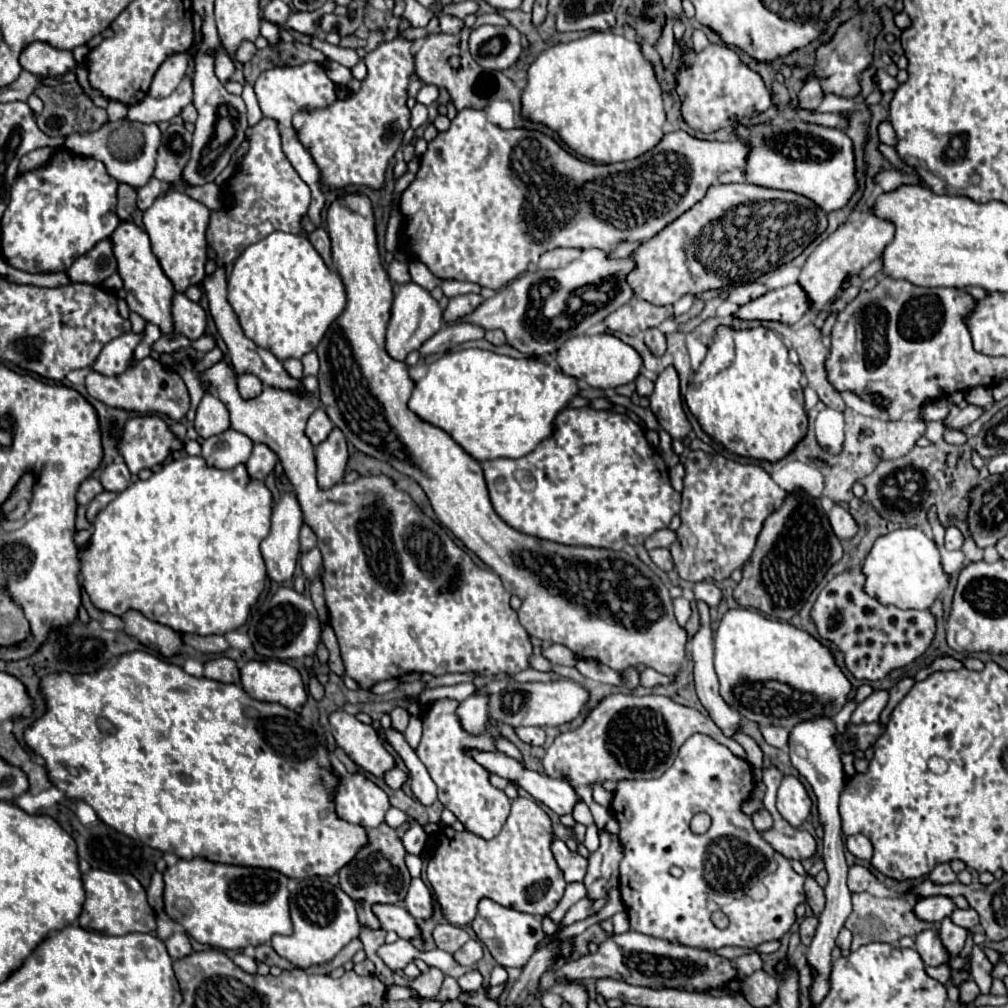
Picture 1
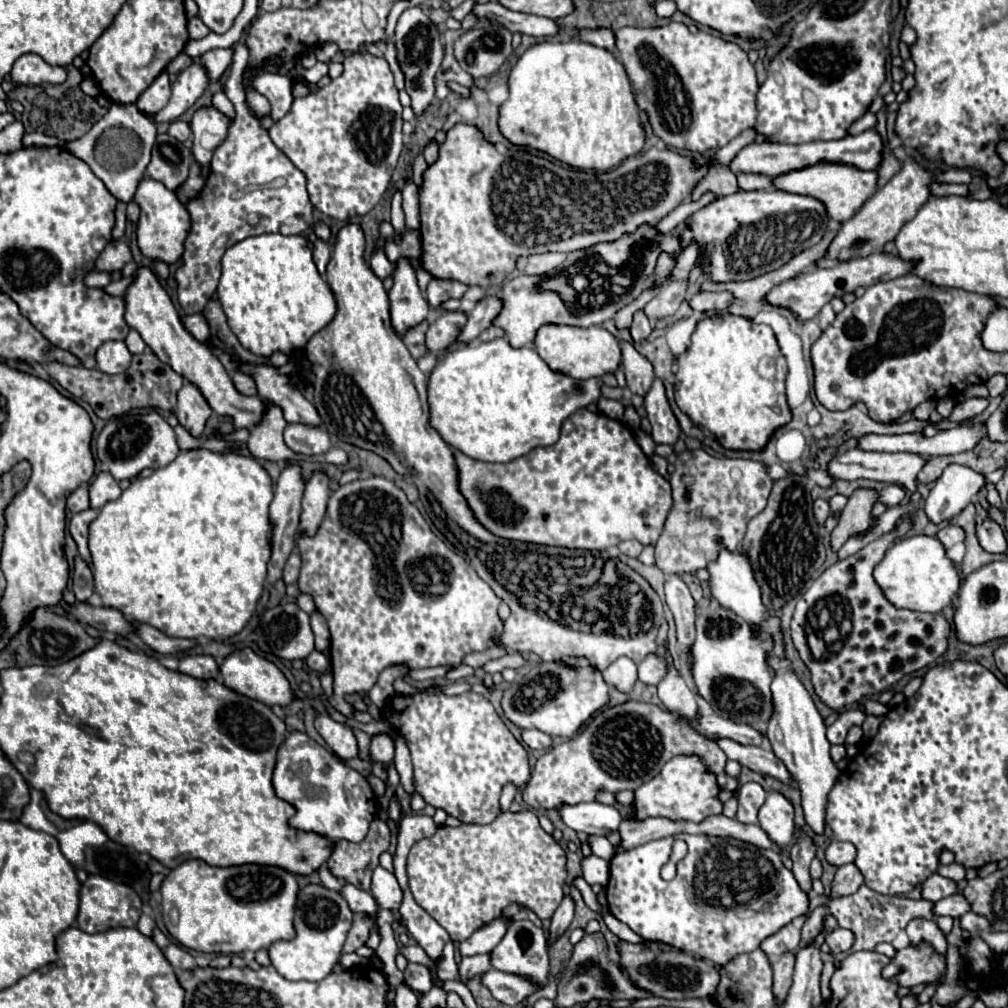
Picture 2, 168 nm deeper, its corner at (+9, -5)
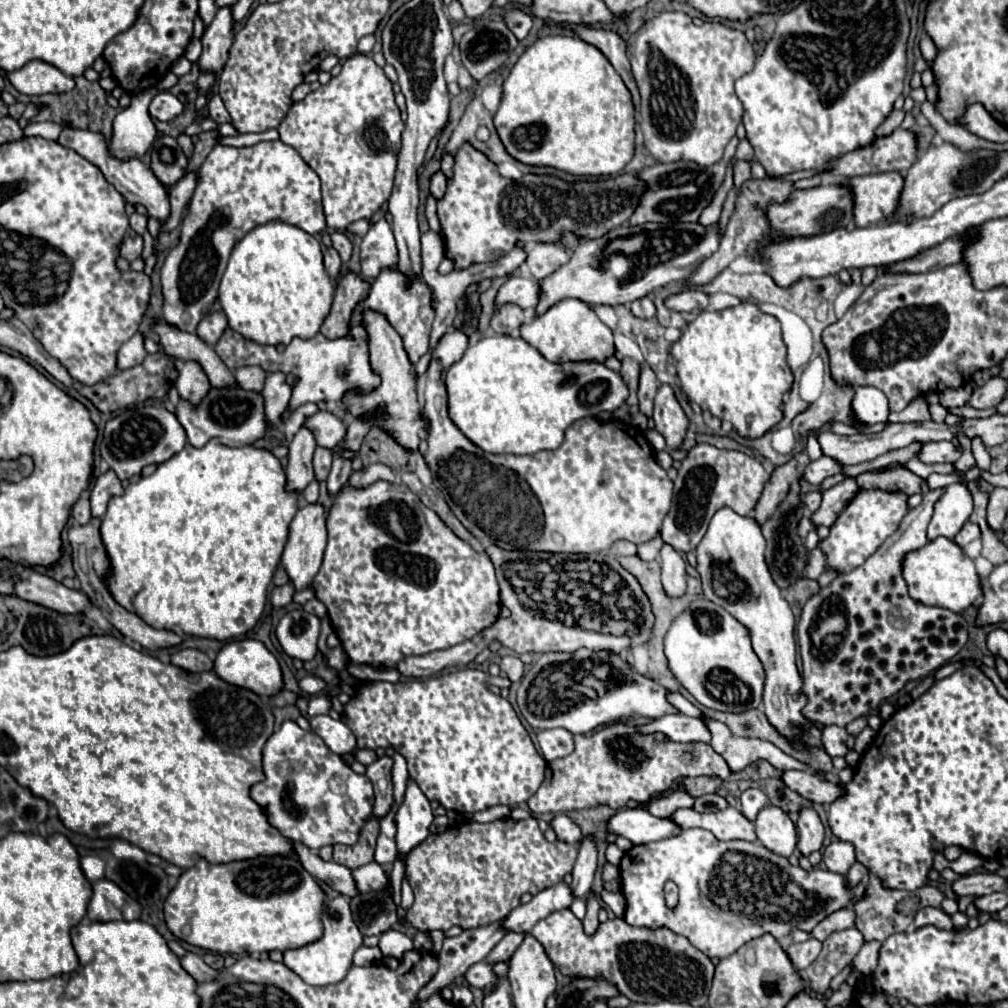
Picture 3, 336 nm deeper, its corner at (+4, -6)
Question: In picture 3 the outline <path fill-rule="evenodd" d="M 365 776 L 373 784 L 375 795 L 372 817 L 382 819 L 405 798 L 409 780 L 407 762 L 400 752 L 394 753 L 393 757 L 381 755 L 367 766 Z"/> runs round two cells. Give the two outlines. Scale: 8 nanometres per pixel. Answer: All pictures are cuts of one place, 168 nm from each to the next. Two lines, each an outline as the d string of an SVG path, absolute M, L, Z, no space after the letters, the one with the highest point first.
M400 752L394 753L393 756L394 767L392 771L392 783L393 783L393 797L397 803L400 803L405 798L405 789L409 780L407 762L400 754Z
M386 754L379 756L372 764L367 766L365 776L368 776L375 795L372 817L382 819L397 802L393 797L392 771L393 757Z

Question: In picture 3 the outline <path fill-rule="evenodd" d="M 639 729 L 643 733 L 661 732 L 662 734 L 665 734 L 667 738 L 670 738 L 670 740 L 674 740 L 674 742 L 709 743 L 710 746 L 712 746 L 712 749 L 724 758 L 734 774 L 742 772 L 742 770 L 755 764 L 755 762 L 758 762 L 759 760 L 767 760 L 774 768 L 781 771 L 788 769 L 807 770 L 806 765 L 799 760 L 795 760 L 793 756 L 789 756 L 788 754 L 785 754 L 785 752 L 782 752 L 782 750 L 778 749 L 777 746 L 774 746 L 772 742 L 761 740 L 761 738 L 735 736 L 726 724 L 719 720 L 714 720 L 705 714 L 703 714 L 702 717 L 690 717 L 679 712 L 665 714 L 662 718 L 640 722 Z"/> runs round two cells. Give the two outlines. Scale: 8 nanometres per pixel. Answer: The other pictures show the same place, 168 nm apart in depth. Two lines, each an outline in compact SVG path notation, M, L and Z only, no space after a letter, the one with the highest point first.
M670 713L662 718L644 720L639 729L643 733L661 732L670 740L680 743L712 741L712 734L702 717L690 717L686 714Z
M703 714L712 741L709 742L714 749L727 762L730 770L736 774L759 760L767 760L774 768L784 771L788 769L805 769L807 766L793 756L789 756L774 746L772 742L761 738L735 736L726 724L714 720Z

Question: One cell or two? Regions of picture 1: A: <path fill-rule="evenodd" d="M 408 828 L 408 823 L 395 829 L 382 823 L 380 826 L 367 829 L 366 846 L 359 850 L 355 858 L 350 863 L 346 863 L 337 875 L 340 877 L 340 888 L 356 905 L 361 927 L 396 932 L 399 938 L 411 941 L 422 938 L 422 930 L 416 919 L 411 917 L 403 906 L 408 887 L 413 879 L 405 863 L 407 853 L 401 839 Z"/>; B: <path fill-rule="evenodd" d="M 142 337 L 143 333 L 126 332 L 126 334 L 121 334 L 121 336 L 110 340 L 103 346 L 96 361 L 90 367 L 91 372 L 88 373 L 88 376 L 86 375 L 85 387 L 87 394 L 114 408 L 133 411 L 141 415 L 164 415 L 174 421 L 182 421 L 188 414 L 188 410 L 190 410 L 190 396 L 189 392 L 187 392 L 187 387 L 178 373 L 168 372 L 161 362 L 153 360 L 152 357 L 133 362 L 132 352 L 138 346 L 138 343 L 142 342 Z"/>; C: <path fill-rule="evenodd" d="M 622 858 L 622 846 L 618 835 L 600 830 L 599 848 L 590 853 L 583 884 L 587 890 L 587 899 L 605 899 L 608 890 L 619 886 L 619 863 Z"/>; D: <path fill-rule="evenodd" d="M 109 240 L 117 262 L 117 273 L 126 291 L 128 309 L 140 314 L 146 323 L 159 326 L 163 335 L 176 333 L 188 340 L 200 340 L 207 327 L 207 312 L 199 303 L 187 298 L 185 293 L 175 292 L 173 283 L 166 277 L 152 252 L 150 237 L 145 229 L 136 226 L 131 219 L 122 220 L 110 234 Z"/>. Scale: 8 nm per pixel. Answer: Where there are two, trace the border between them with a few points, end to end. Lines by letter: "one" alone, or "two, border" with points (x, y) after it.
A: two, border (402, 903), (390, 904), (379, 902), (372, 908), (381, 928)
B: two, border (132, 361), (124, 371), (115, 375), (109, 376), (97, 371), (91, 371)
C: one
D: two, border (175, 292), (170, 300), (170, 319), (173, 333)

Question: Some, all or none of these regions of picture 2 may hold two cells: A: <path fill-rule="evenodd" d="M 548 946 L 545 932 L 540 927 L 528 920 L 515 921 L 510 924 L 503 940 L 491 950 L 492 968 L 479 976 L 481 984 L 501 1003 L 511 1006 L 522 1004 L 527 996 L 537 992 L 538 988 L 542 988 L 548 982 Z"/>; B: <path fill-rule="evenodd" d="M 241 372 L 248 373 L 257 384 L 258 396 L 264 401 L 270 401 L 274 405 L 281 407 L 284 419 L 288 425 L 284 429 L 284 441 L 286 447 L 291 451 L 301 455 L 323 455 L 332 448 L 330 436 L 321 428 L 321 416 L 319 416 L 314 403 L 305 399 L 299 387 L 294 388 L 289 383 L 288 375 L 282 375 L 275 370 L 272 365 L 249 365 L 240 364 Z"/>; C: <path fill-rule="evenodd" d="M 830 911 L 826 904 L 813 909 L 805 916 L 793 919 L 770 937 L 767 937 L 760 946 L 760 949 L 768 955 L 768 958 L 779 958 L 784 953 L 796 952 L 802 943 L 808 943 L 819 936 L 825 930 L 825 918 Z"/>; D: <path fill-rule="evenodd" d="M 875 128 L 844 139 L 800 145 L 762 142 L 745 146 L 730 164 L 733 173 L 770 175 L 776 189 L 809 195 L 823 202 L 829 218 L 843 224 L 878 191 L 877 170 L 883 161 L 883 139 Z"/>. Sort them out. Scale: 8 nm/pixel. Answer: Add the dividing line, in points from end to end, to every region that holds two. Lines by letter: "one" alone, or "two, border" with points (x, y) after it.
A: two, border (491, 968), (524, 976), (538, 987)
B: two, border (288, 424), (291, 422), (303, 422), (320, 428)
C: two, border (808, 914), (801, 927), (800, 937), (802, 942)
D: two, border (875, 172), (873, 170), (862, 170), (848, 164), (821, 162), (779, 174), (774, 178)

